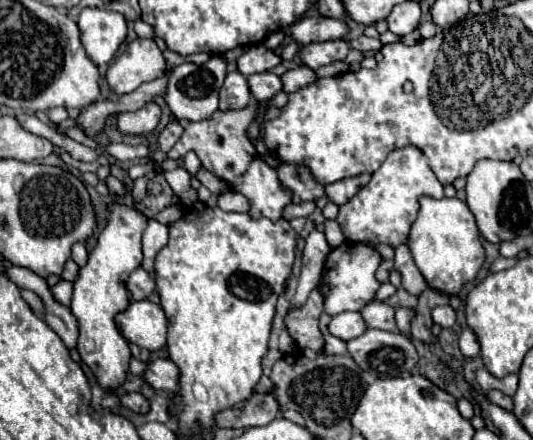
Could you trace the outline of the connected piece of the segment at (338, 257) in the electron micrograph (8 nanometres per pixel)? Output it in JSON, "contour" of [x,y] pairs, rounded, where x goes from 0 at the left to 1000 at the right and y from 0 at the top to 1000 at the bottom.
{"contour":[[[640,552],[636,561],[621,566],[621,575],[610,589],[610,607],[602,620],[602,639],[595,657],[606,648],[617,652],[617,666],[606,675],[606,698],[614,716],[632,716],[644,707],[677,707],[677,698],[704,680],[704,666],[711,657],[711,639],[704,634],[704,616],[715,598],[715,580],[692,561],[692,557],[662,557],[662,552]]]}

